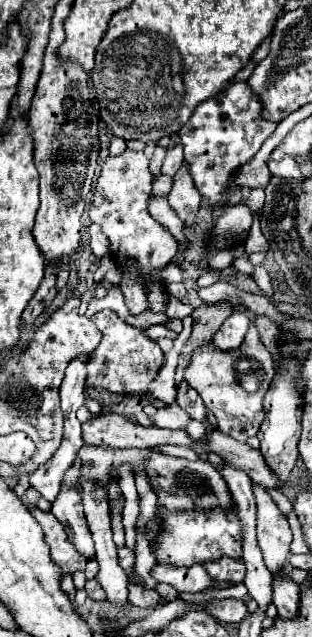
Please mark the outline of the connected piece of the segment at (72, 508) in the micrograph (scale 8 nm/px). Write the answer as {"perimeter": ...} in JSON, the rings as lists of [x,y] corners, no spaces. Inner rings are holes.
{"perimeter":[[[77,461],[69,473],[63,477],[63,487],[55,503],[51,505],[51,513],[61,521],[61,525],[67,531],[69,541],[75,545],[75,549],[85,555],[87,559],[95,559],[95,547],[93,539],[85,521],[81,495],[77,489],[73,489],[73,481],[77,481]]]}

